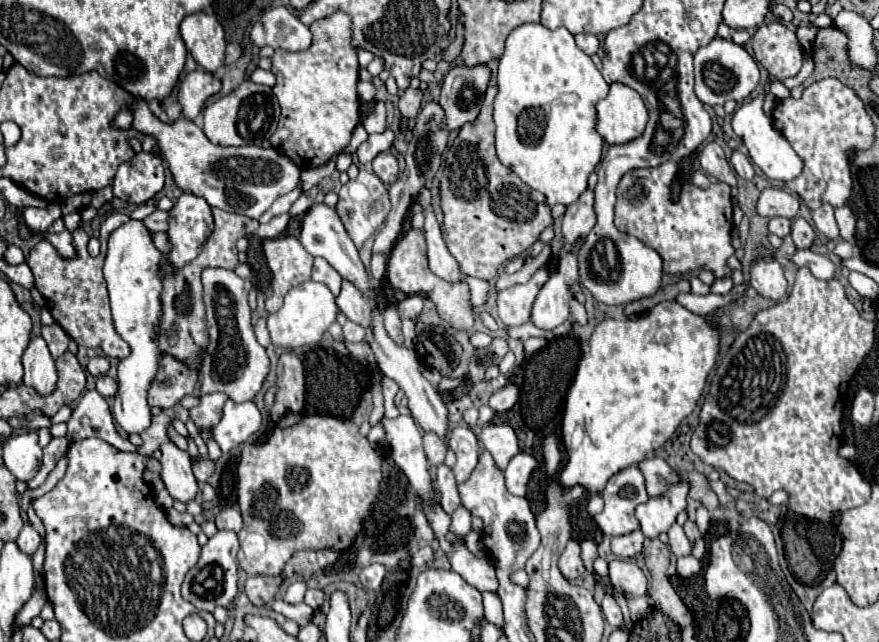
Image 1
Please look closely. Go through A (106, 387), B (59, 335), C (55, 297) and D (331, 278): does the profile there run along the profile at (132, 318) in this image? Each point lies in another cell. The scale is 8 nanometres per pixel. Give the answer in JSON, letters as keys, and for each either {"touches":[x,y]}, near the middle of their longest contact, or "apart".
{"A":{"touches":[117,388]},"B":"apart","C":{"touches":[108,295]},"D":"apart"}

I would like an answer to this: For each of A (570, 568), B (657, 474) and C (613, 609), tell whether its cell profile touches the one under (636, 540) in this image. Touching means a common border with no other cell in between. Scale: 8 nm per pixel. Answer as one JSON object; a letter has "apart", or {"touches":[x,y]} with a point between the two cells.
{"A":"apart","B":"apart","C":"apart"}

